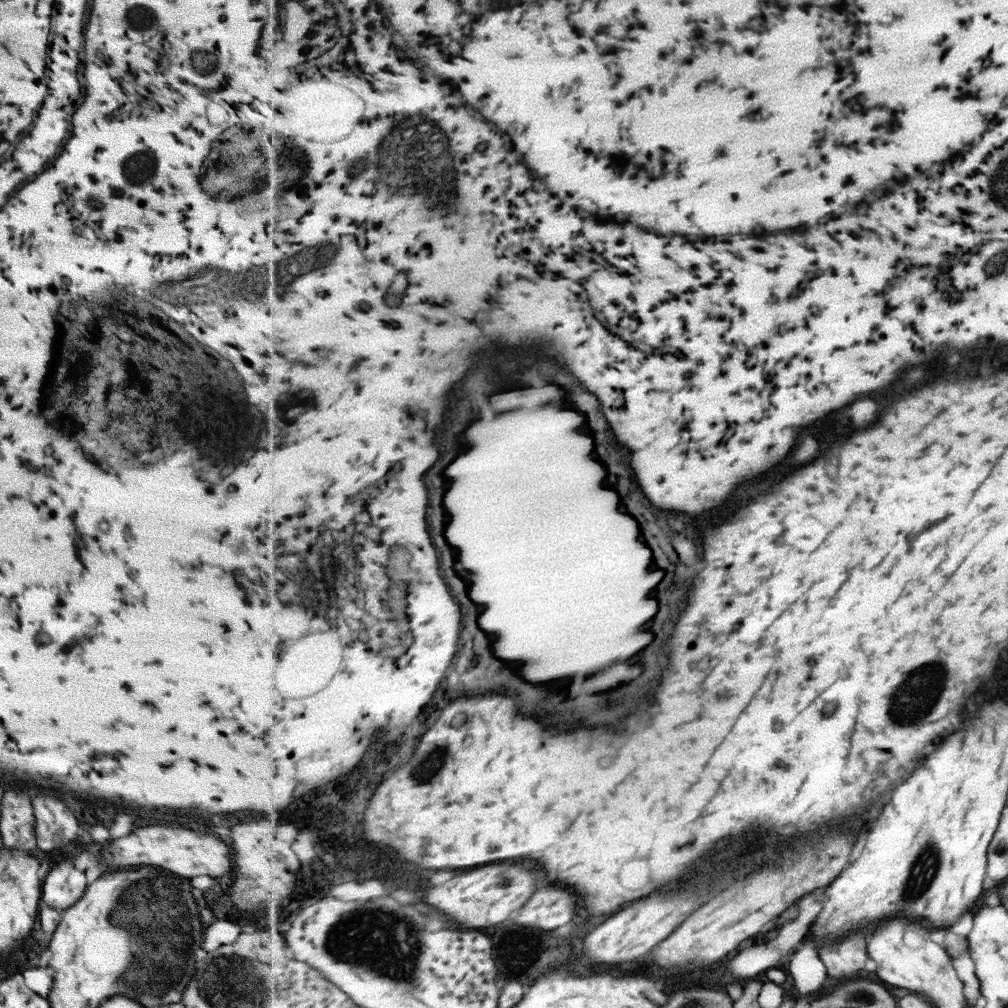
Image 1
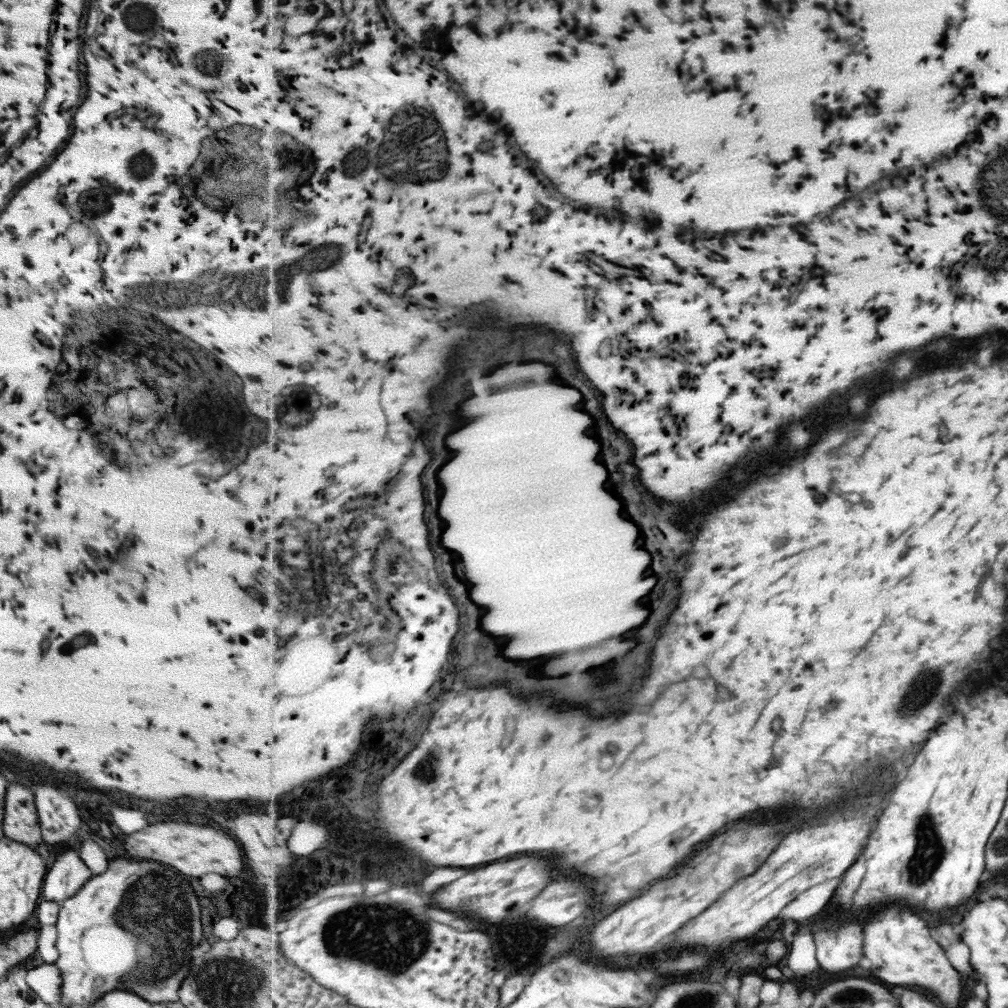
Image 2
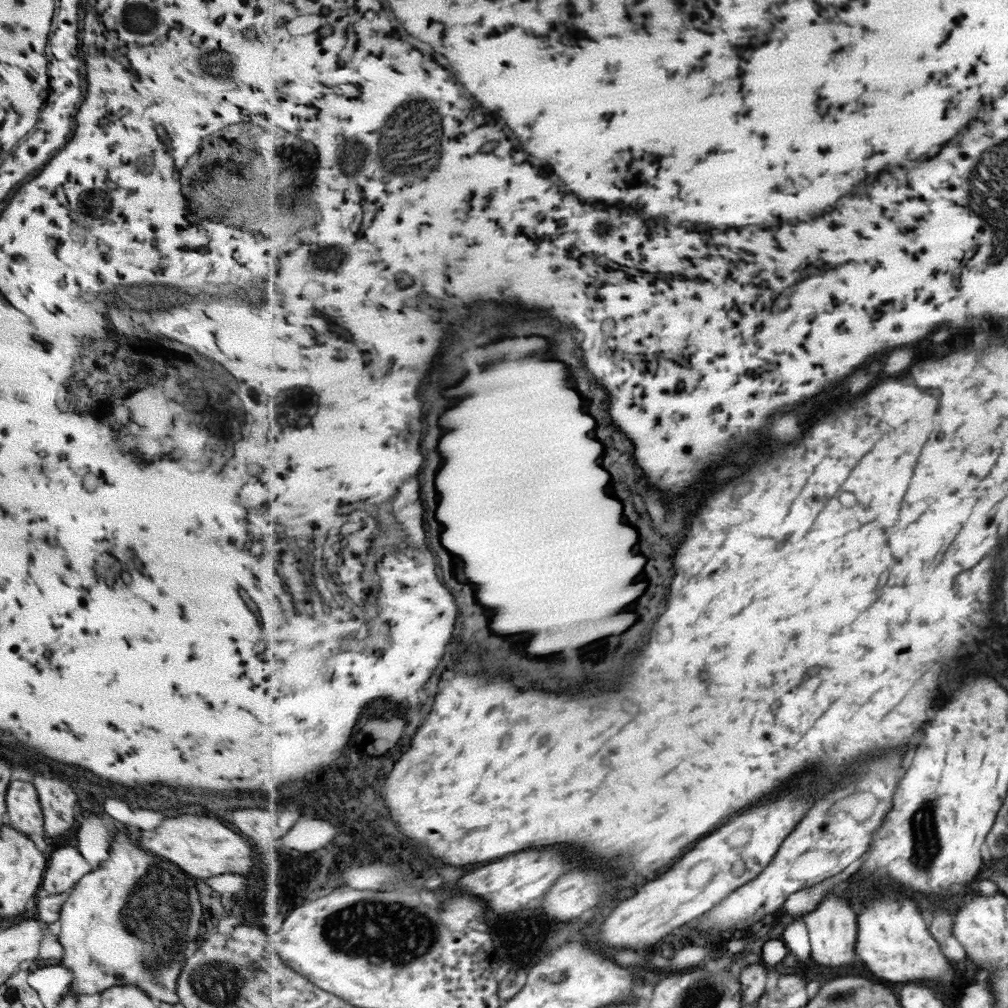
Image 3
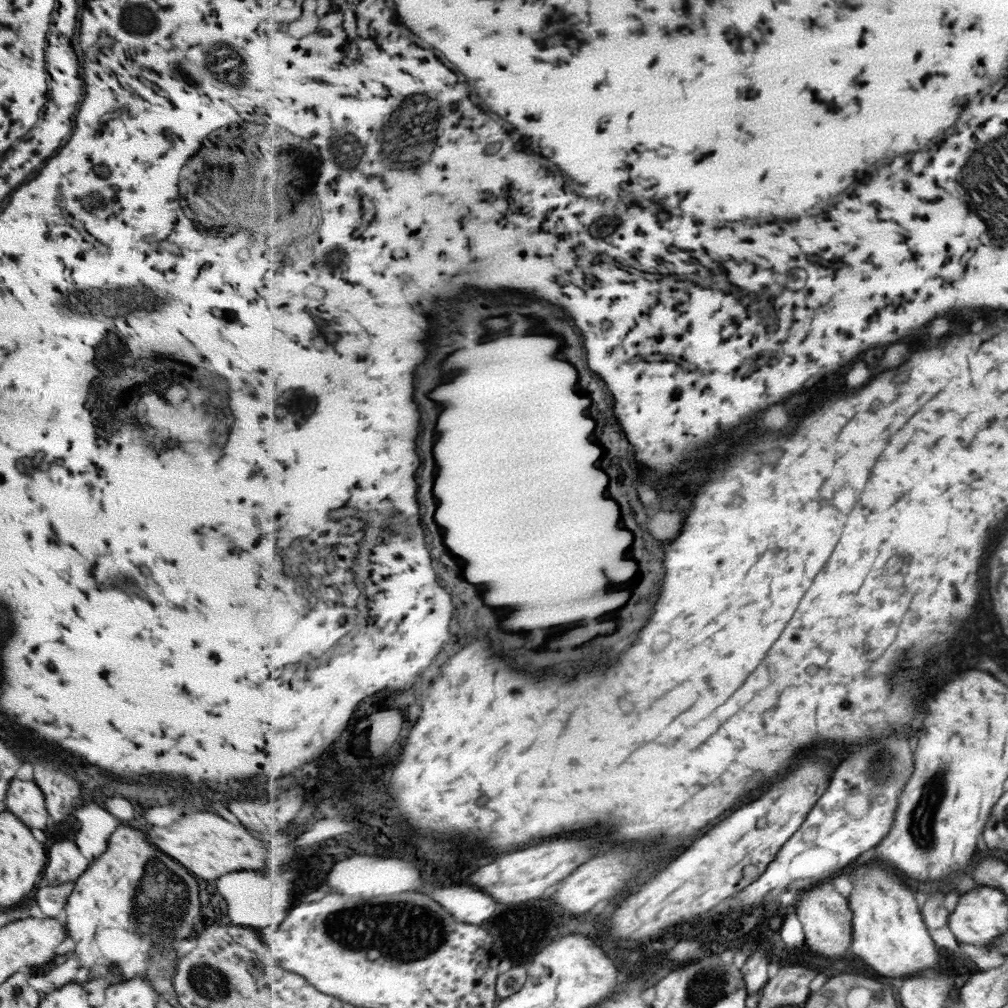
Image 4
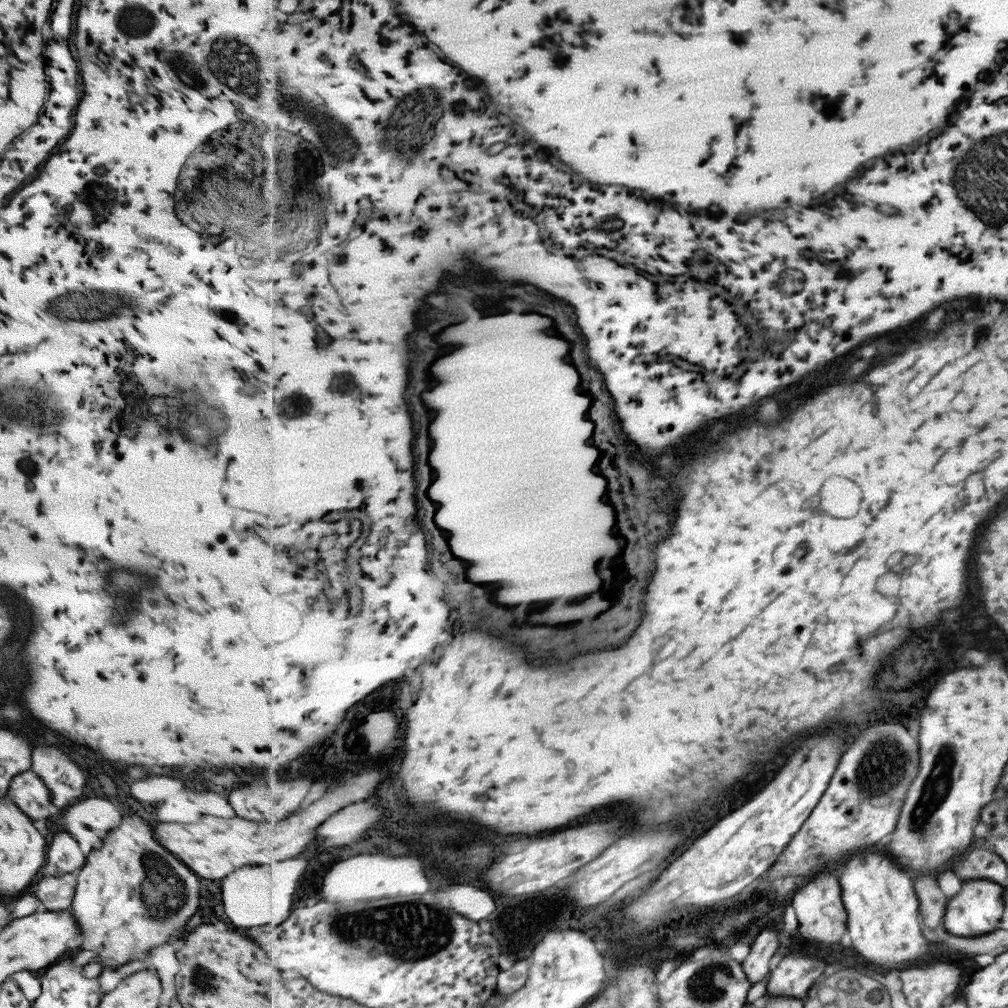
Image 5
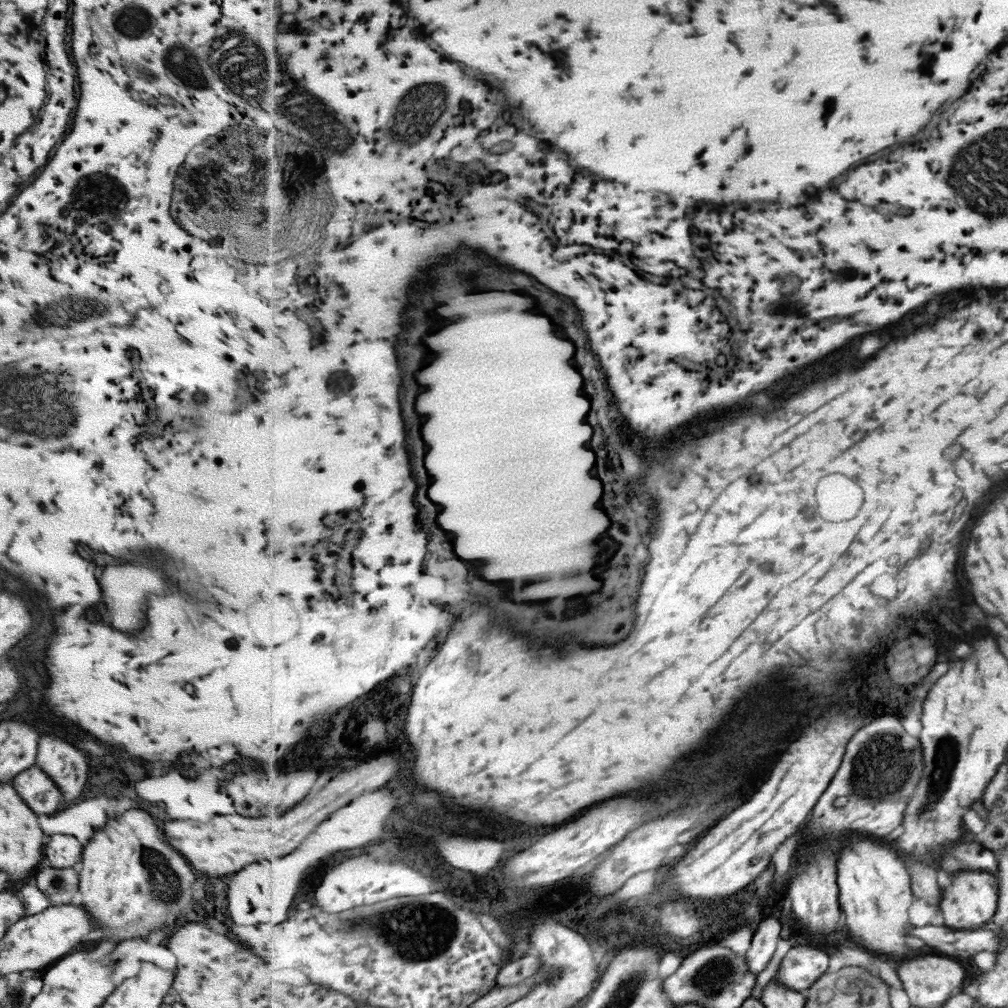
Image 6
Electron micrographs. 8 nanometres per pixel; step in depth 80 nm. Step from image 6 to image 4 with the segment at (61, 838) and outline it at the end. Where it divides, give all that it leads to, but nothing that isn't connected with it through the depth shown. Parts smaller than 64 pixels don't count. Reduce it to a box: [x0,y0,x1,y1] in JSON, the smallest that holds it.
[42,840,89,885]

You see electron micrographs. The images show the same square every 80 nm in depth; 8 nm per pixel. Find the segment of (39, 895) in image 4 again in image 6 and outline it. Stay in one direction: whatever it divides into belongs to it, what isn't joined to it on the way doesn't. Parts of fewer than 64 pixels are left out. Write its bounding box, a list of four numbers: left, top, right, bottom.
[35,863,78,905]

